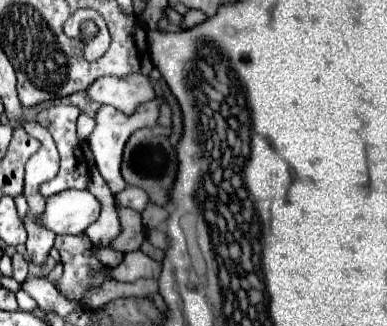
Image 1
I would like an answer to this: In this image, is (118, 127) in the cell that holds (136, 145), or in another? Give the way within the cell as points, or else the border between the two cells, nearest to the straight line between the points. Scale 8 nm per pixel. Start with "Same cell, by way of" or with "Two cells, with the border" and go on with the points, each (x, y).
Two cells, with the border (126, 185), (126, 183), (124, 183), (124, 178), (122, 177), (120, 167), (122, 164), (122, 155), (127, 140), (137, 130), (158, 125)

